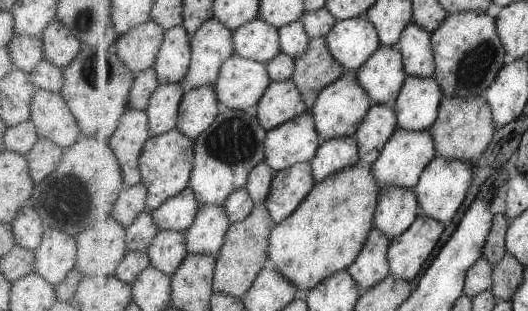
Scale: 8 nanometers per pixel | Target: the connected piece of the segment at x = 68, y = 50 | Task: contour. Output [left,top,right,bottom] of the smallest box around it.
[38,20,82,69]

